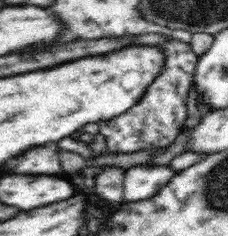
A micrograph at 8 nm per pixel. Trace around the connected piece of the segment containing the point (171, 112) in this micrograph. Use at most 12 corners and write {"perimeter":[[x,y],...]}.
{"perimeter":[[170,38],[164,69],[127,112],[99,121],[110,153],[173,144],[198,56]]}

